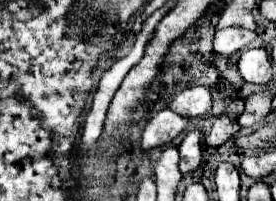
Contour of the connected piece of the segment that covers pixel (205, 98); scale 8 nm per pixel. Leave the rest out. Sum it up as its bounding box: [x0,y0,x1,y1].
[170,86,212,118]

